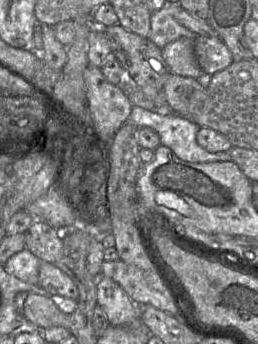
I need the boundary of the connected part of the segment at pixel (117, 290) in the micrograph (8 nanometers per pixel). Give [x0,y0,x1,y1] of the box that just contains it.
[96,276,140,326]

